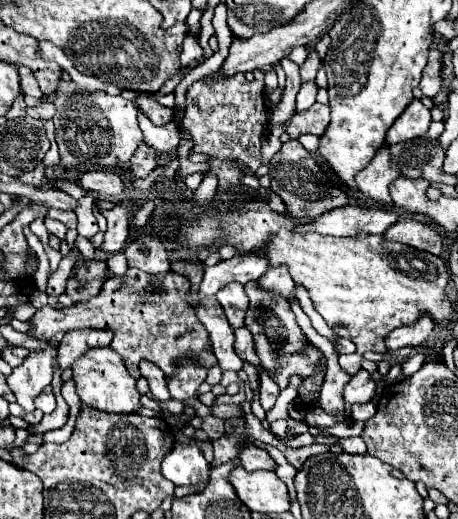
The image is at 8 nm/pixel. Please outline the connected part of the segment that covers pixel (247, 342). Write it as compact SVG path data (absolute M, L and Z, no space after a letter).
M242 327L242 329L236 329L236 353L240 355L242 361L248 361L256 367L258 371L258 377L260 377L260 359L256 355L256 349L254 349L254 339L252 339L252 333Z

